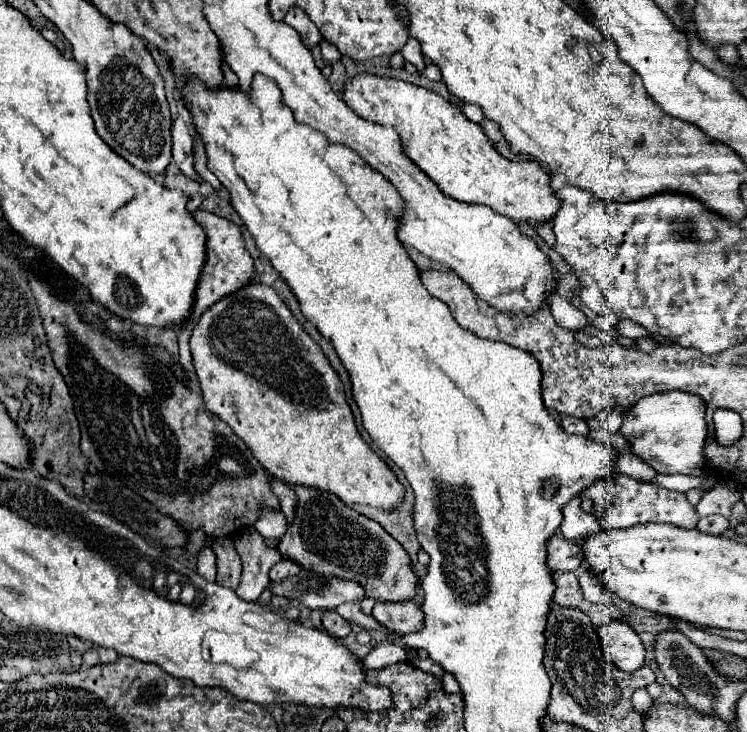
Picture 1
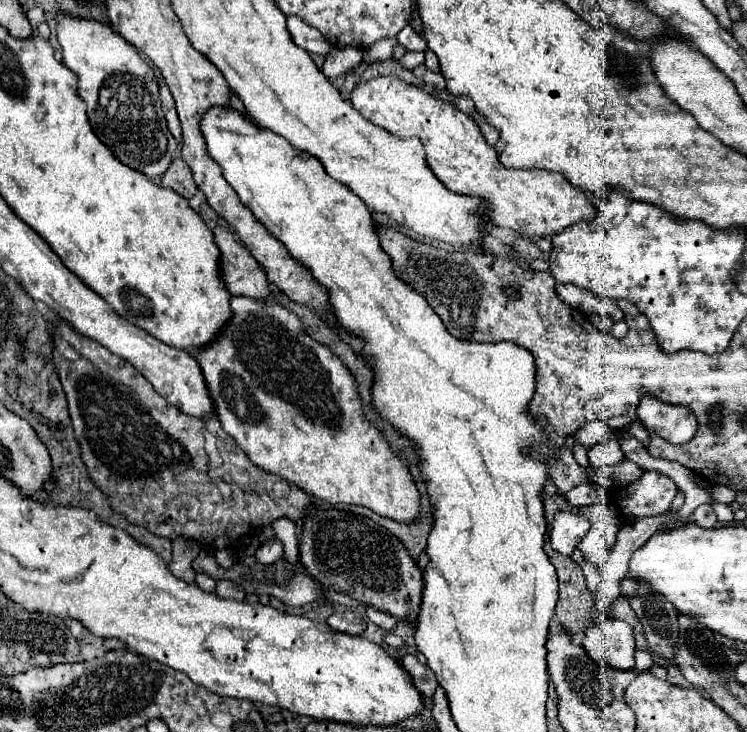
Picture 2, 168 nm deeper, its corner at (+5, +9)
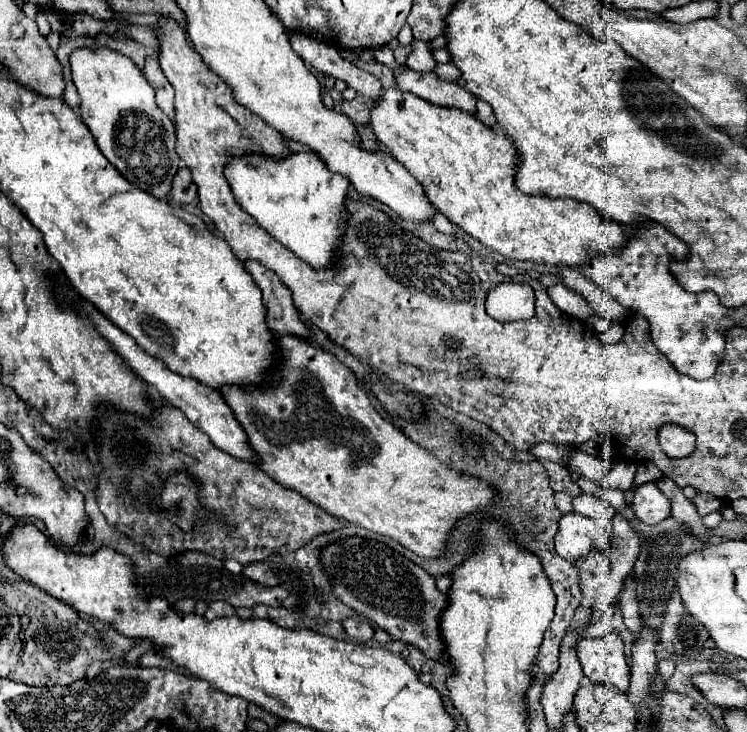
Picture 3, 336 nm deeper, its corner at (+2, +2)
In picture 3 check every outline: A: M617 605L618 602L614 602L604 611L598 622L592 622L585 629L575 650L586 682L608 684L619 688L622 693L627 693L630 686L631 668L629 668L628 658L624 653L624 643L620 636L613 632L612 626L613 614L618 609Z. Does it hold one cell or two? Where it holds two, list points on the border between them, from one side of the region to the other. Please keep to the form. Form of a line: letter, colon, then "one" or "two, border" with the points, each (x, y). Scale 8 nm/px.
A: two, border (613, 633), (609, 632), (598, 637), (581, 639)

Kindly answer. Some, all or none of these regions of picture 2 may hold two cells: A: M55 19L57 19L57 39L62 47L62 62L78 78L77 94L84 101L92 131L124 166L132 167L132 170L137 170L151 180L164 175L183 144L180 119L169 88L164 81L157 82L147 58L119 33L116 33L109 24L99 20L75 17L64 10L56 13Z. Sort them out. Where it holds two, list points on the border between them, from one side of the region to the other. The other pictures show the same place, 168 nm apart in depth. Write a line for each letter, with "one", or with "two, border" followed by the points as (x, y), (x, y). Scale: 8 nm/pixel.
A: two, border (159, 83), (158, 92), (161, 110), (168, 131), (179, 146)

